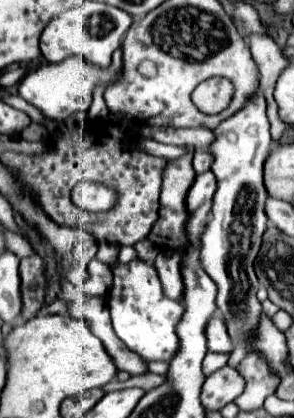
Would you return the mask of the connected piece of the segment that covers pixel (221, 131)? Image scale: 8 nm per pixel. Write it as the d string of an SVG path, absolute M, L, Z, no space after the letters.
M262 93L250 97L250 101L214 129L214 143L208 153L214 157L210 171L216 175L218 189L212 201L212 219L202 235L200 263L204 271L218 285L216 305L224 315L228 333L234 345L248 339L250 331L258 323L262 311L256 299L258 279L254 273L254 259L258 255L262 233L266 229L264 203L268 199L264 185L264 163L270 155L270 121L266 115L266 99Z

